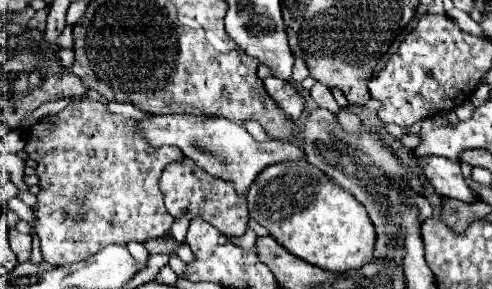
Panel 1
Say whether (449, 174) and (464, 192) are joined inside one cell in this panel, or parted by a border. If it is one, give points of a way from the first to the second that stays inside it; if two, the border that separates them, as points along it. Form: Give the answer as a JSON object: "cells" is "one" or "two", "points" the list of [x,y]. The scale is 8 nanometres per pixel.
{"cells":"one","points":[[454,183]]}

